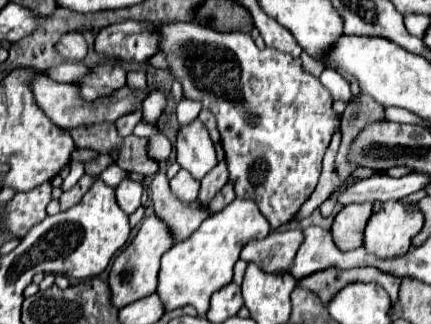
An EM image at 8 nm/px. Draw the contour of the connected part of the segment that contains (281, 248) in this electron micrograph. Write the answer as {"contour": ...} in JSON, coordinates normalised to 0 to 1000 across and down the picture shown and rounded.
{"contour":[[[643,713],[601,744],[578,744],[559,769],[564,806],[592,806],[610,836],[671,830],[698,756],[698,713]]]}

